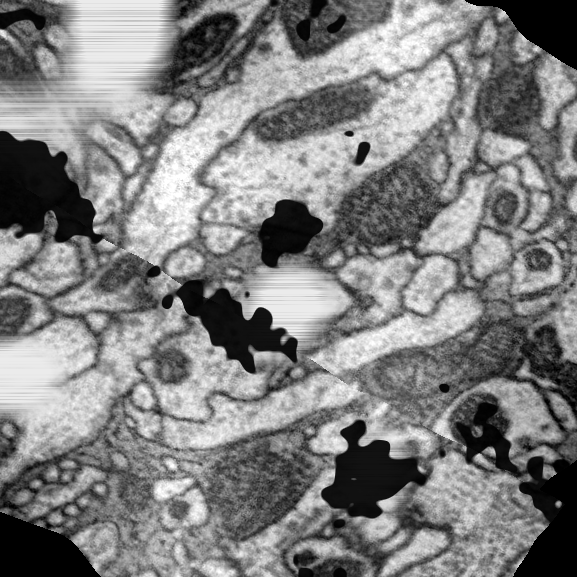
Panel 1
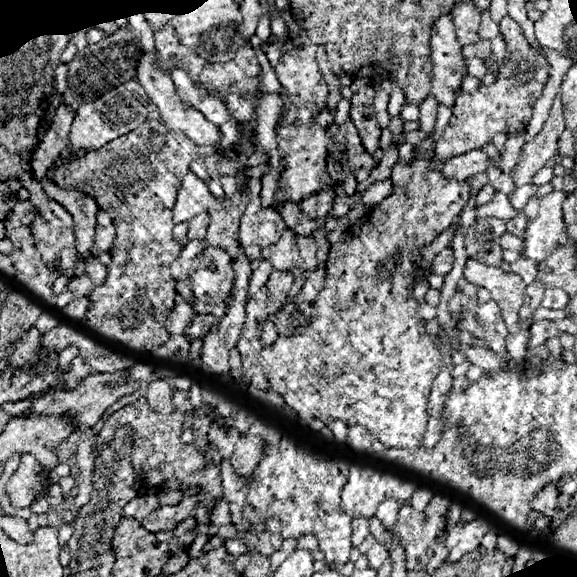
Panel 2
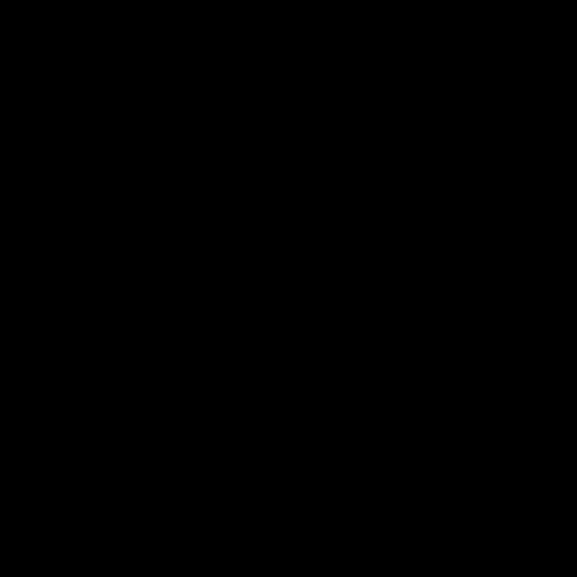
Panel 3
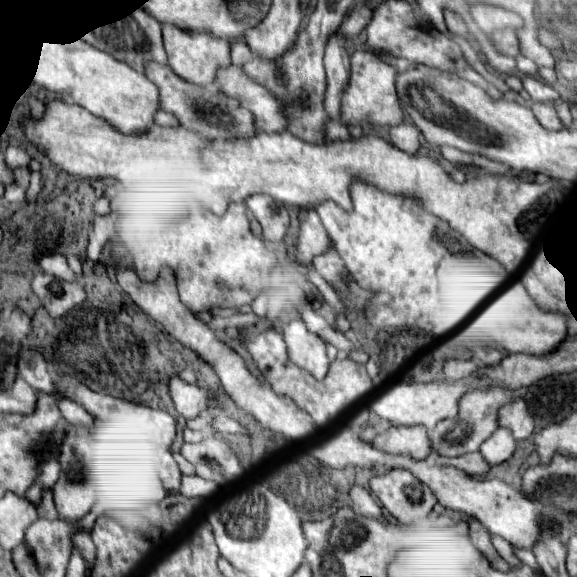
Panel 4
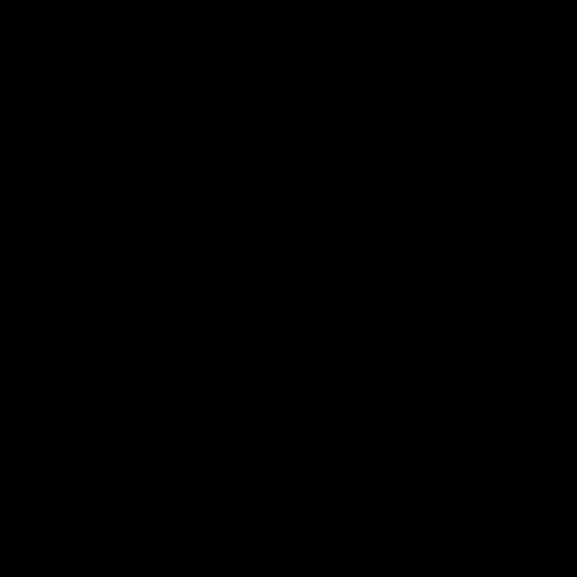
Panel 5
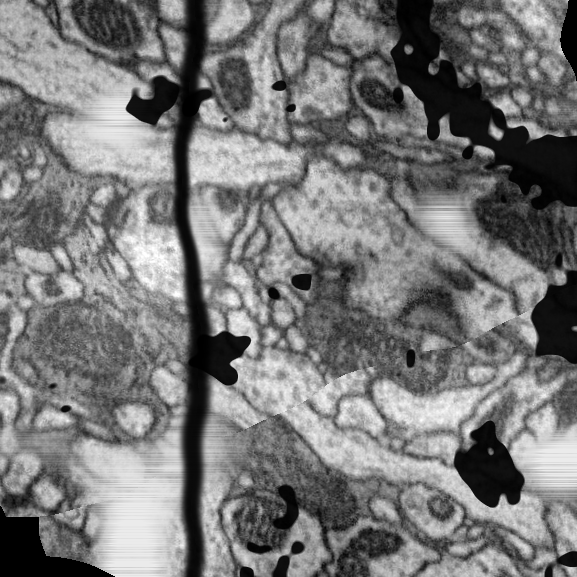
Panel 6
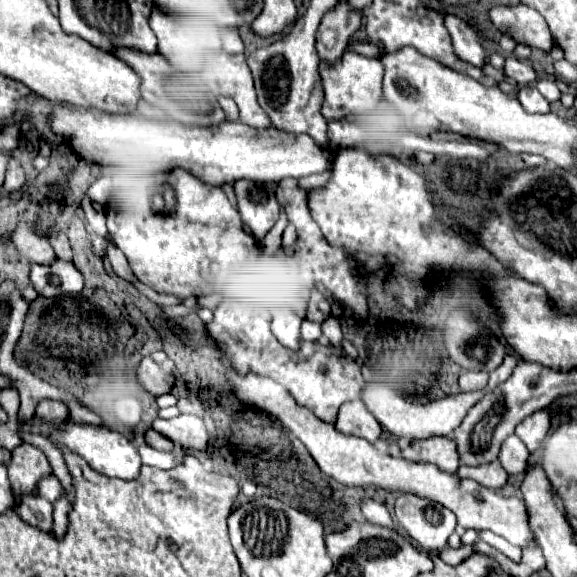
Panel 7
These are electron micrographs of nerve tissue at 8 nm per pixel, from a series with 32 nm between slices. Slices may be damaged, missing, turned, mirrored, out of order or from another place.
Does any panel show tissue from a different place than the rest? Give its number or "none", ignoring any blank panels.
2

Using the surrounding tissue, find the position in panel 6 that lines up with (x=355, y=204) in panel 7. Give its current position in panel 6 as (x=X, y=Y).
(x=326, y=210)

